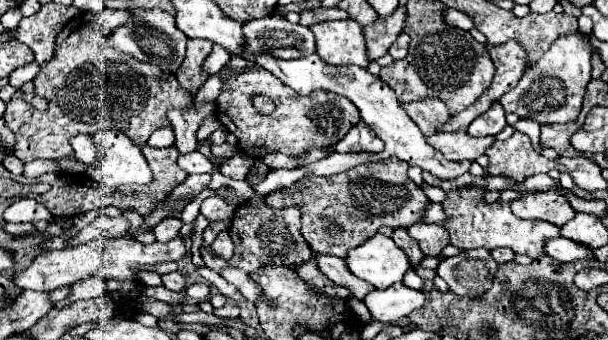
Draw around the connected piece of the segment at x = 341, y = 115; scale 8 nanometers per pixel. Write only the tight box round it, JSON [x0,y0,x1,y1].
[218,68,360,160]

